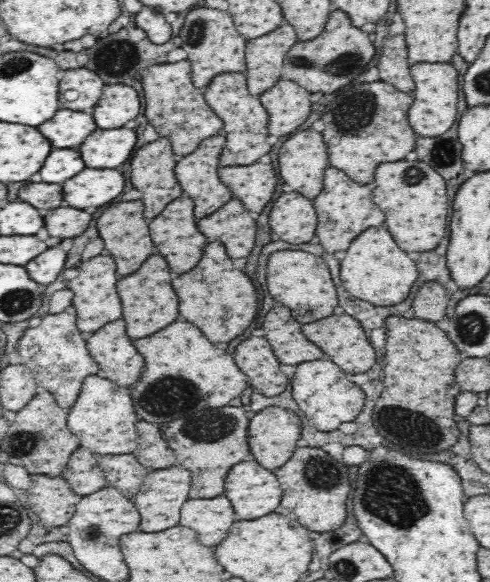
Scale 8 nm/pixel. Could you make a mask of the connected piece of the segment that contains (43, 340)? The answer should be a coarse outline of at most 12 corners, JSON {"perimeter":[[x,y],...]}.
{"perimeter":[[76,310],[41,317],[17,342],[36,384],[64,410],[100,373]]}

